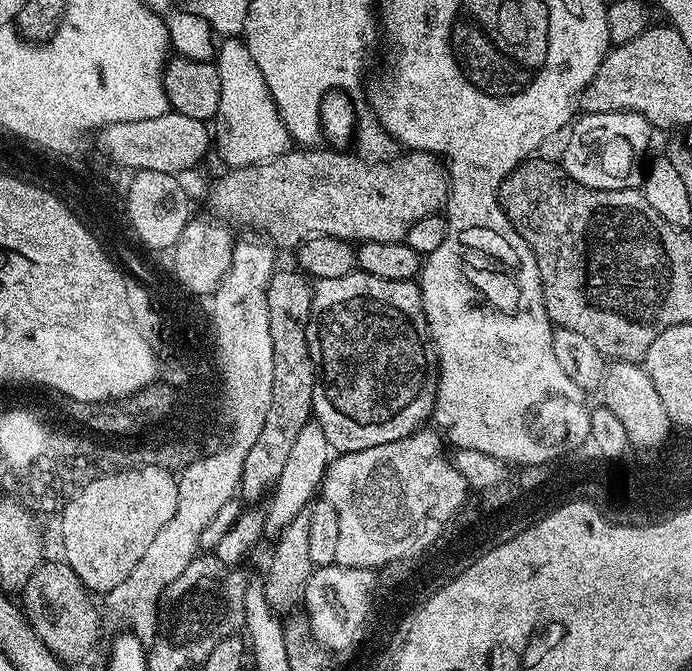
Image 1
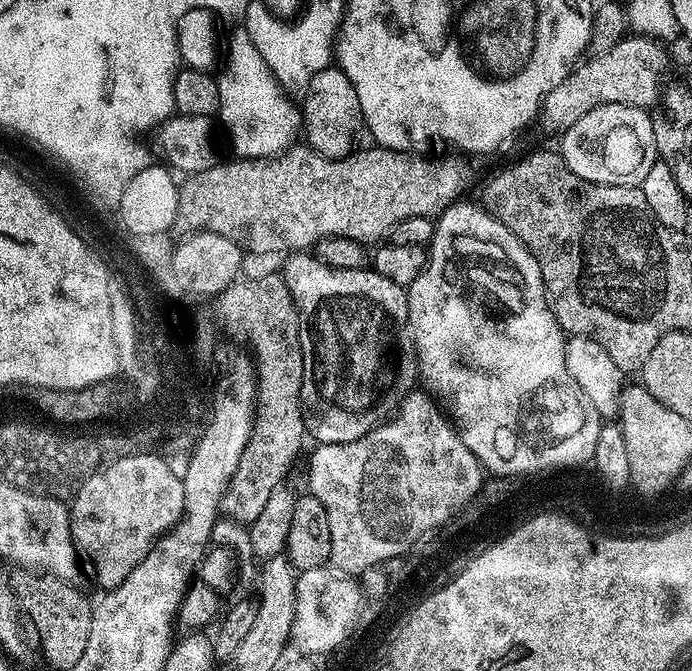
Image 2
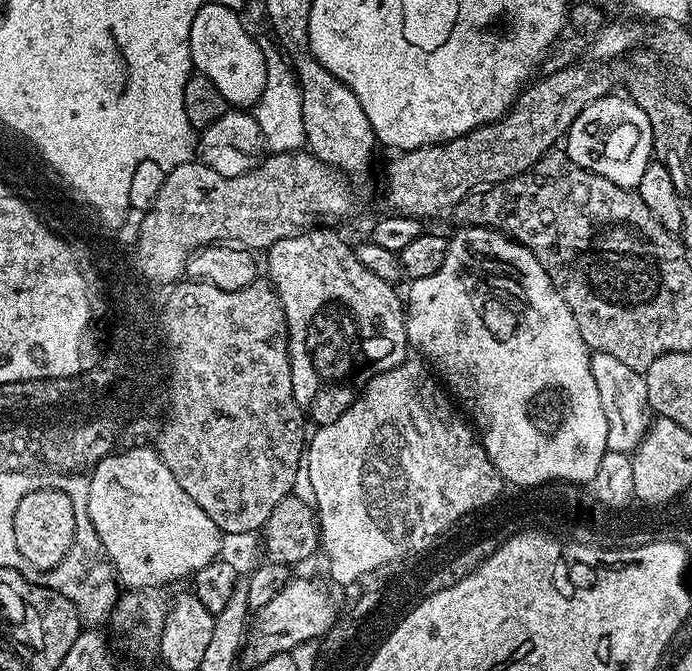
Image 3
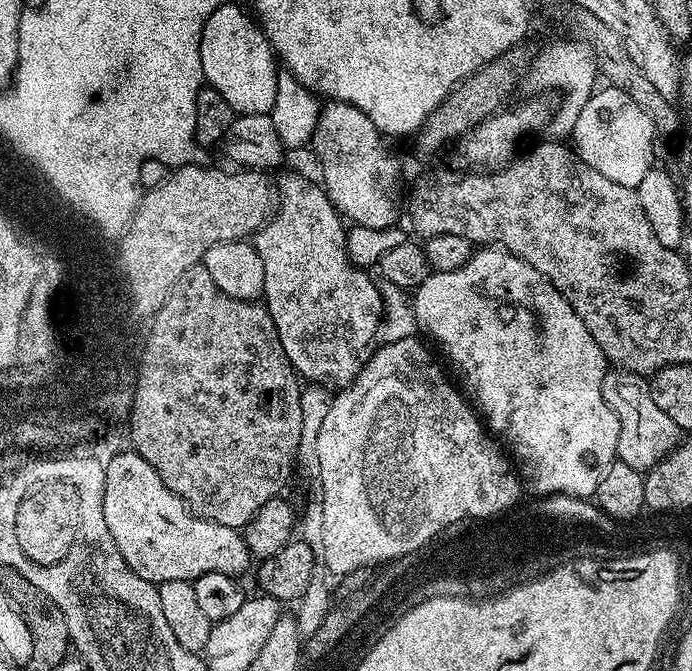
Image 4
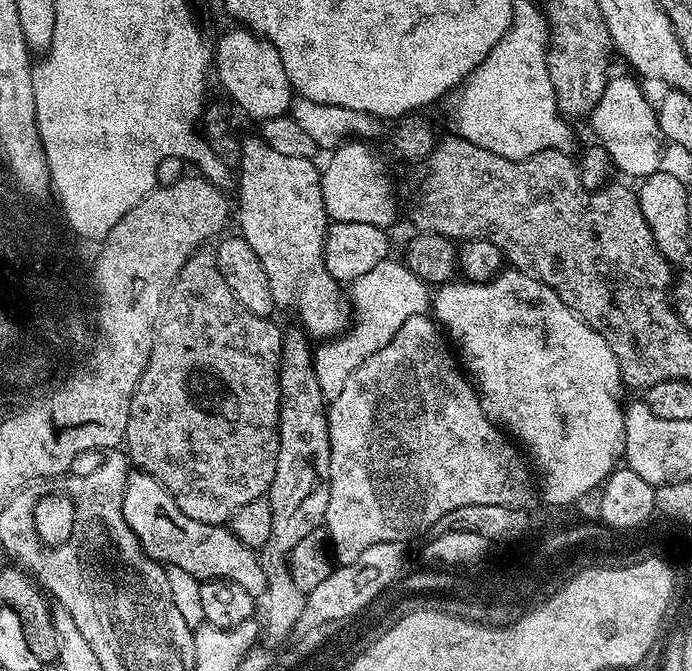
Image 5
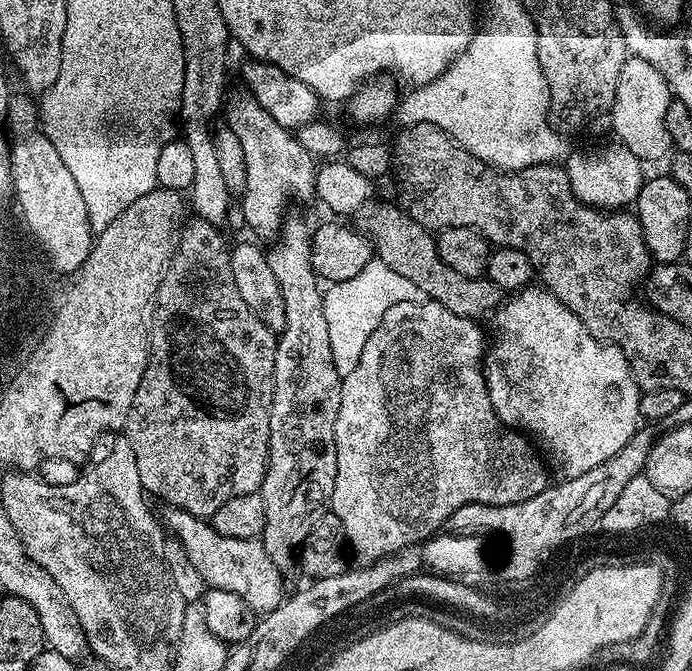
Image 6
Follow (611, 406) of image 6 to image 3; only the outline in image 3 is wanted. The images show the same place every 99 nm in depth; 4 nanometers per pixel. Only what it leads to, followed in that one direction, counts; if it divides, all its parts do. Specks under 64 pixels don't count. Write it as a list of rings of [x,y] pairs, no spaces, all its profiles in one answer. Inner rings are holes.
[[[464,226],[450,236],[446,258],[442,260],[442,266],[434,274],[430,274],[421,280],[411,281],[406,292],[406,315],[404,325],[408,335],[408,343],[416,348],[425,361],[430,362],[441,377],[449,376],[447,387],[451,395],[462,405],[463,411],[474,421],[478,429],[478,439],[483,444],[490,462],[499,465],[499,473],[503,481],[508,478],[520,480],[523,488],[538,487],[540,484],[552,481],[568,481],[572,484],[587,485],[598,474],[598,462],[608,450],[608,427],[606,426],[606,410],[602,410],[602,398],[598,398],[598,386],[594,386],[594,376],[590,370],[590,349],[587,342],[578,334],[578,322],[574,322],[574,314],[570,314],[570,308],[558,294],[554,282],[542,270],[538,258],[530,254],[521,244],[495,232],[492,228],[483,226]]]

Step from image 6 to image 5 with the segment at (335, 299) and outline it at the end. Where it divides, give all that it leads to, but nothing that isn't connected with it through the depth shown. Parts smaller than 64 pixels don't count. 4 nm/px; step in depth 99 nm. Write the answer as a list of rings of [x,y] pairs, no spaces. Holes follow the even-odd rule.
[[[387,263],[378,265],[374,270],[362,274],[362,278],[353,280],[350,285],[350,303],[352,305],[352,319],[350,327],[339,338],[331,342],[324,342],[315,349],[314,367],[318,386],[323,394],[325,401],[331,402],[342,394],[342,386],[346,386],[346,378],[358,370],[410,318],[423,316],[430,308],[430,288],[423,280],[416,279],[415,276],[407,274],[400,276],[388,276]]]

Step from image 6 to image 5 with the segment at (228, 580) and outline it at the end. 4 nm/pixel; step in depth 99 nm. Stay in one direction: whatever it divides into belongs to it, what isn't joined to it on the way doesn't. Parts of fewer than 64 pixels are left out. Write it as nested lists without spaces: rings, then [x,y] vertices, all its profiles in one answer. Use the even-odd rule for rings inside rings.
[[[139,470],[128,473],[122,498],[122,520],[140,544],[140,549],[158,564],[182,567],[197,580],[233,580],[253,594],[264,591],[264,571],[260,557],[227,527],[186,518],[174,498],[153,476]]]

